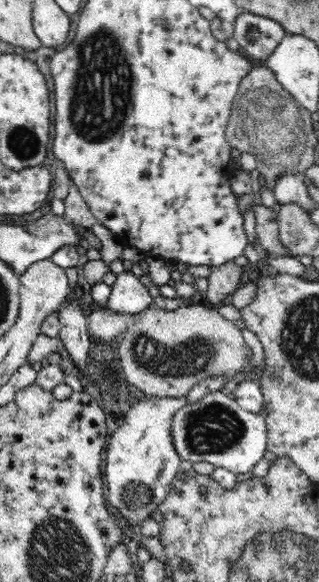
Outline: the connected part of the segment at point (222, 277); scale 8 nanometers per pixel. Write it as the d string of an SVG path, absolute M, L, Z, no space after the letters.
M229 261L219 267L211 267L211 273L207 277L209 287L203 293L203 297L207 297L209 303L215 303L215 305L229 303L229 297L237 291L241 283L241 273L243 273L243 267L235 265L235 261Z

